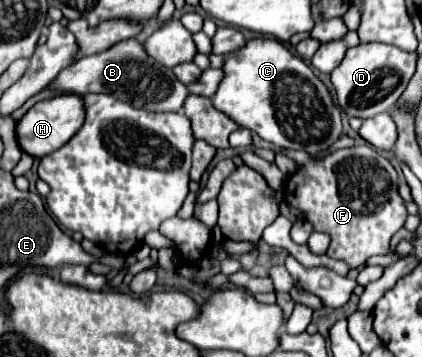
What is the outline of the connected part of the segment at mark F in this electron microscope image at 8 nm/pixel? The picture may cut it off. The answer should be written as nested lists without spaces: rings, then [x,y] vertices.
[[[358,145],[348,149],[338,149],[324,157],[320,163],[312,161],[304,151],[284,151],[298,163],[298,169],[288,177],[284,199],[292,207],[298,207],[306,213],[306,219],[314,225],[314,231],[328,231],[332,243],[328,247],[328,257],[342,259],[348,263],[350,269],[362,267],[374,255],[388,255],[388,243],[392,235],[402,229],[406,221],[406,207],[402,197],[398,195],[398,173],[390,165],[388,159],[378,155],[372,147]]]

